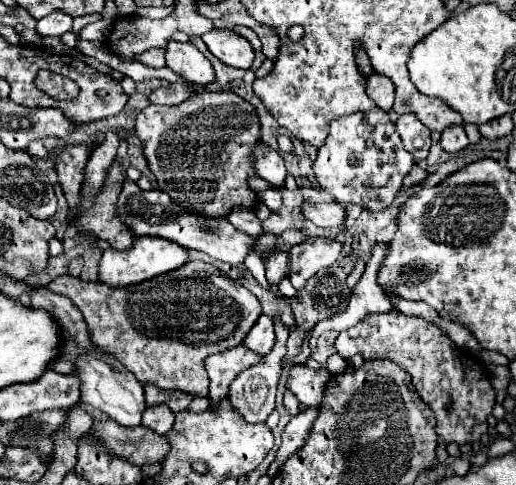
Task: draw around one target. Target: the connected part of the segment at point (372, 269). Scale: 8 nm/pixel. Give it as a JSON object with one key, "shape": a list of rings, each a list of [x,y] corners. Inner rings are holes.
{"shape":[[[376,244],[372,248],[372,256],[366,264],[366,270],[364,270],[360,282],[354,288],[348,308],[344,312],[340,312],[338,316],[318,322],[316,330],[314,330],[316,336],[320,336],[326,330],[342,332],[342,330],[354,326],[358,320],[362,320],[370,312],[388,312],[390,310],[390,298],[380,290],[380,286],[376,282],[380,262],[384,262],[384,258],[388,256],[388,246],[390,244]]]}

